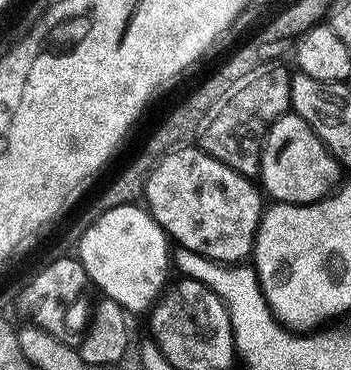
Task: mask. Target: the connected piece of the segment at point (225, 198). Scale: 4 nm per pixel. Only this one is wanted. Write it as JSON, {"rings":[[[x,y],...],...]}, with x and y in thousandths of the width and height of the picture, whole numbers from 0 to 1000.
{"rings":[[[544,400],[538,405],[516,405],[490,422],[479,422],[439,457],[416,500],[410,557],[413,565],[427,570],[427,581],[456,605],[456,616],[473,630],[473,641],[484,646],[487,657],[507,662],[510,654],[510,659],[541,684],[541,692],[590,697],[598,708],[627,708],[647,719],[672,719],[698,711],[724,684],[724,651],[735,646],[735,608],[746,603],[746,584],[752,576],[746,535],[752,538],[749,516],[738,511],[715,484],[698,481],[692,470],[675,470],[672,462],[661,454],[650,454],[638,443],[627,443],[627,432],[593,422],[581,408],[561,400]]]}

